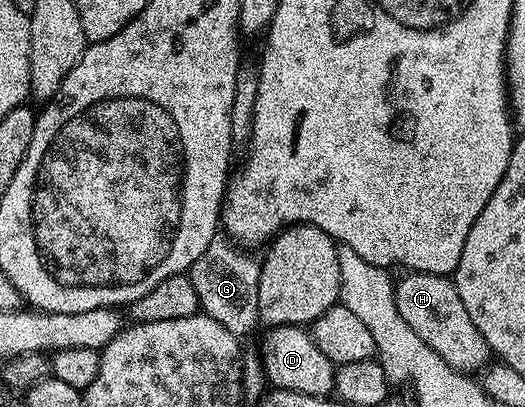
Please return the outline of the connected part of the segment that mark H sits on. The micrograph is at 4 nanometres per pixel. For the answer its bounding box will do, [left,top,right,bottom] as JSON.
[393,273,491,373]

